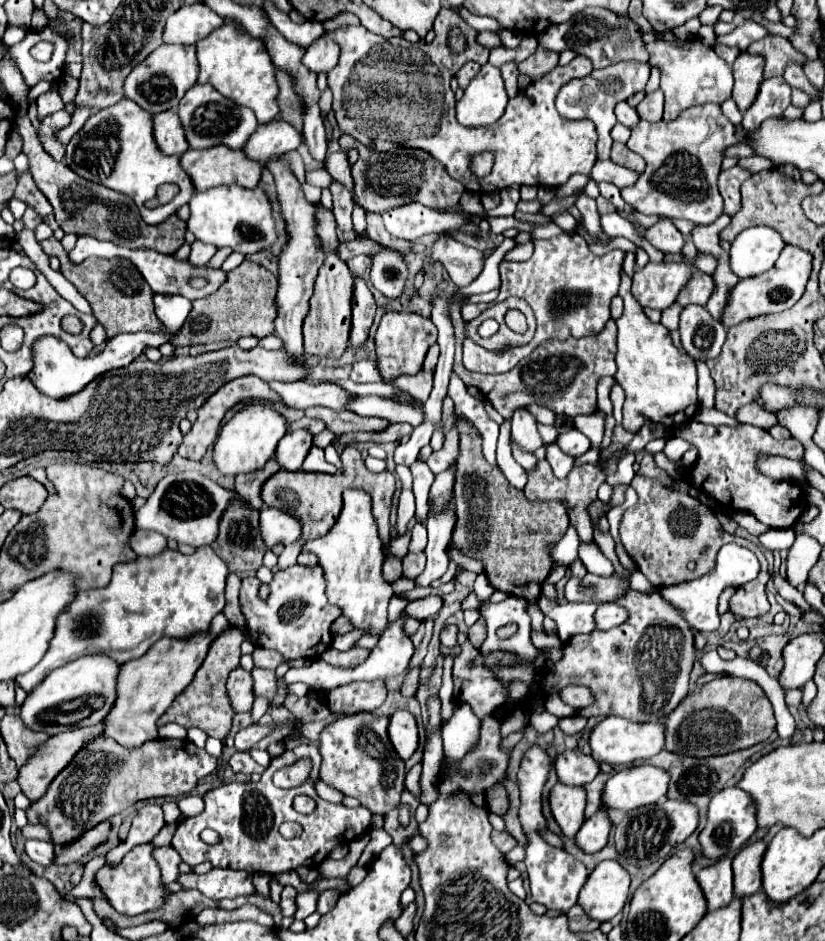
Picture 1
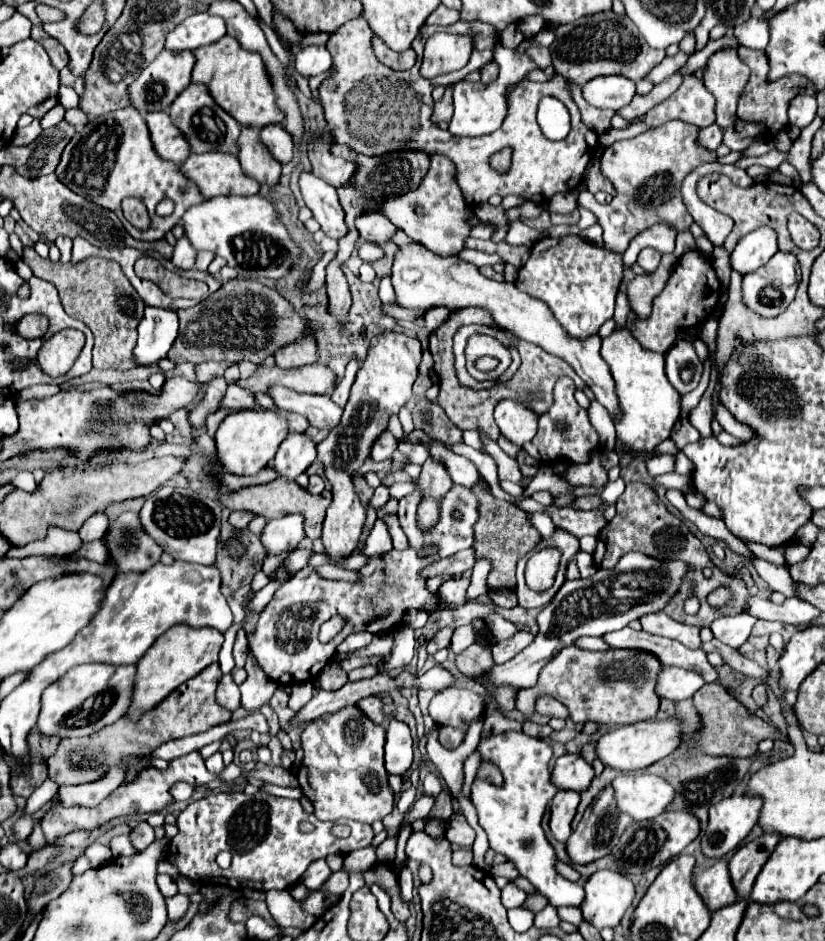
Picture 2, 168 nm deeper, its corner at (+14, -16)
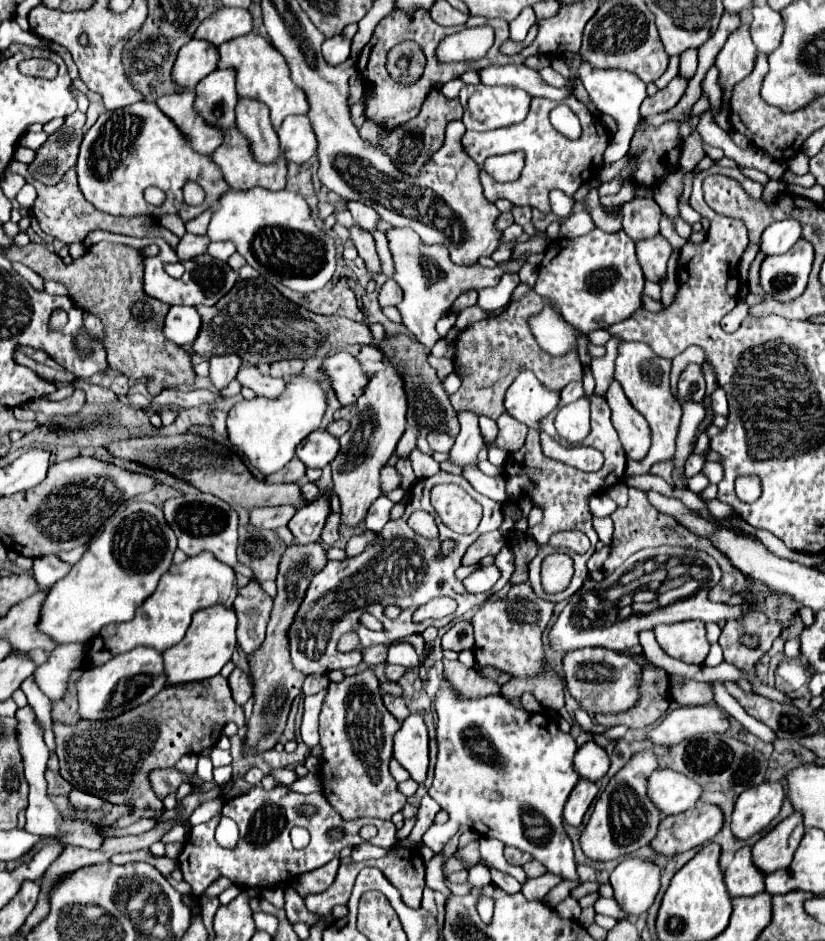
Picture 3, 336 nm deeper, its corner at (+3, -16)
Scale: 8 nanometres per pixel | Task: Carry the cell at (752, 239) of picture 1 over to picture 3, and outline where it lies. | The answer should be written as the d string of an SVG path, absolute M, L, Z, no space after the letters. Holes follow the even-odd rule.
M780 220L772 222L760 238L760 252L766 256L776 256L776 254L786 254L796 240L800 238L800 224L798 220Z

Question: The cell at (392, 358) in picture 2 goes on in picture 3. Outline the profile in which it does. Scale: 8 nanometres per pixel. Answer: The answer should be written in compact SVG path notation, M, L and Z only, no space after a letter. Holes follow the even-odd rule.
M384 358L384 370L376 372L366 388L364 394L356 402L356 412L350 420L350 428L344 436L340 436L340 452L332 460L332 480L334 492L342 504L342 524L348 528L356 528L364 522L370 504L382 494L380 492L380 468L388 462L394 454L398 440L406 430L406 412L408 400L404 392L404 378L396 364Z

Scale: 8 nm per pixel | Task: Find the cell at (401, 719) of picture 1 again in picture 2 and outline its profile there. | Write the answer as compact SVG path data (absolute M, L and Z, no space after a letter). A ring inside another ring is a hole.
M391 720L385 742L385 768L389 774L403 776L413 764L413 738L409 726L399 720Z

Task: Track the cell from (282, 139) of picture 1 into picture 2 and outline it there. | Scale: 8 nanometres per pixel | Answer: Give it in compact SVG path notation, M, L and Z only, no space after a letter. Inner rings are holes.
M269 124L269 128L261 130L261 140L269 148L269 152L281 162L287 164L293 158L293 136L285 130L283 124Z

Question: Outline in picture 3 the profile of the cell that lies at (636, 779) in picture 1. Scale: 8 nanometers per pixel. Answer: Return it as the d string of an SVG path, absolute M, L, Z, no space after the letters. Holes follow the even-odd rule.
M668 768L654 770L648 776L648 798L660 810L660 816L680 814L694 808L698 796L700 786L694 780L680 776Z

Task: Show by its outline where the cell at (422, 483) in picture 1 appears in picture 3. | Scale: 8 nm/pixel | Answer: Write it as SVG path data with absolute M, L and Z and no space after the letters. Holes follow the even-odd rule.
M438 472L436 476L430 476L426 480L418 480L412 488L414 492L414 500L406 506L406 512L402 518L398 520L390 520L382 532L378 534L378 538L366 546L366 550L360 556L342 560L342 562L328 562L310 582L306 596L288 628L288 650L290 650L290 658L292 664L298 672L310 676L310 674L328 674L336 668L352 668L358 666L362 662L362 654L360 650L352 650L352 652L340 652L338 650L338 640L342 634L346 632L356 632L360 636L360 644L362 646L372 646L372 644L392 644L392 640L408 636L408 634L420 634L424 632L428 626L436 626L442 628L446 626L450 620L462 616L464 612L480 606L482 602L486 602L494 592L498 592L512 576L514 572L514 558L512 558L512 548L506 545L495 557L495 565L500 570L500 580L496 582L496 586L488 592L482 594L470 594L464 590L462 582L454 580L454 570L460 566L460 560L466 552L466 548L482 534L482 532L490 532L490 530L498 530L502 526L502 512L500 512L500 504L482 494L478 494L466 478L462 476L454 476L448 472ZM436 484L458 484L472 496L478 500L482 506L482 519L480 526L476 532L468 534L468 536L460 536L452 530L448 530L444 524L440 524L440 520L436 518L436 512L430 504L430 490ZM414 510L424 510L430 512L436 518L436 524L440 528L440 536L436 540L426 540L422 536L418 536L416 532L412 532L406 524L408 516ZM452 538L458 542L456 550L442 558L442 560L434 560L434 554L438 552L438 546L442 540ZM410 578L410 584L408 584ZM426 582L428 582L428 596L426 596ZM432 582L432 584L430 584ZM434 596L448 596L454 598L458 608L454 614L442 618L442 620L424 620L420 624L414 624L412 614L418 610L418 606L426 604L430 598ZM424 598L424 600L422 600ZM388 604L396 604L402 608L400 616L396 620L390 620L384 616L384 608ZM362 612L372 612L384 626L382 632L370 632L368 628L360 628L358 626L358 616Z

